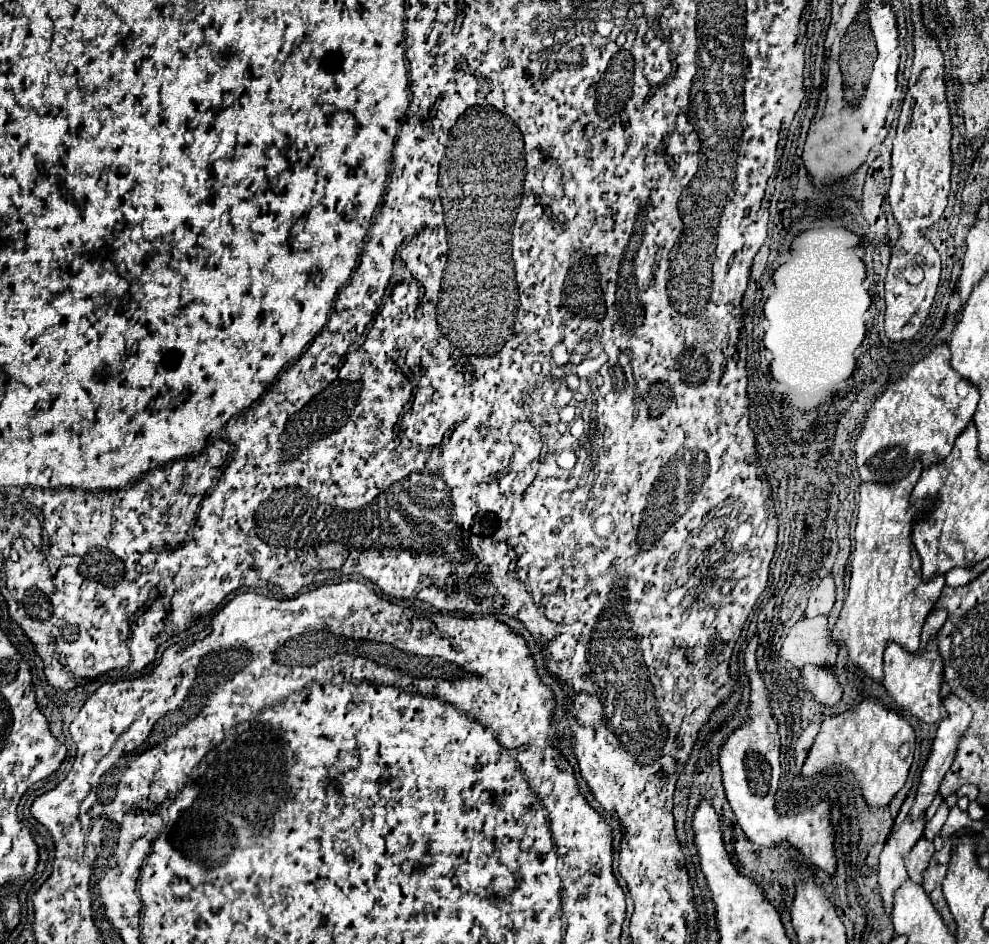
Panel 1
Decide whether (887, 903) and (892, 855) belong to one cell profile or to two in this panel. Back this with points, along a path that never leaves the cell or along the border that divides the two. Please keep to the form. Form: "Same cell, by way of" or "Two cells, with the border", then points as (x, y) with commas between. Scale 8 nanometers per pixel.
Same cell, by way of (887, 897)

